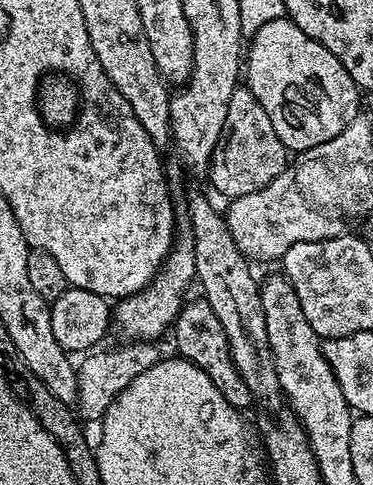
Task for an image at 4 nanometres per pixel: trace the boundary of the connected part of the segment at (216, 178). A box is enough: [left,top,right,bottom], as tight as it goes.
[208,89,287,199]

